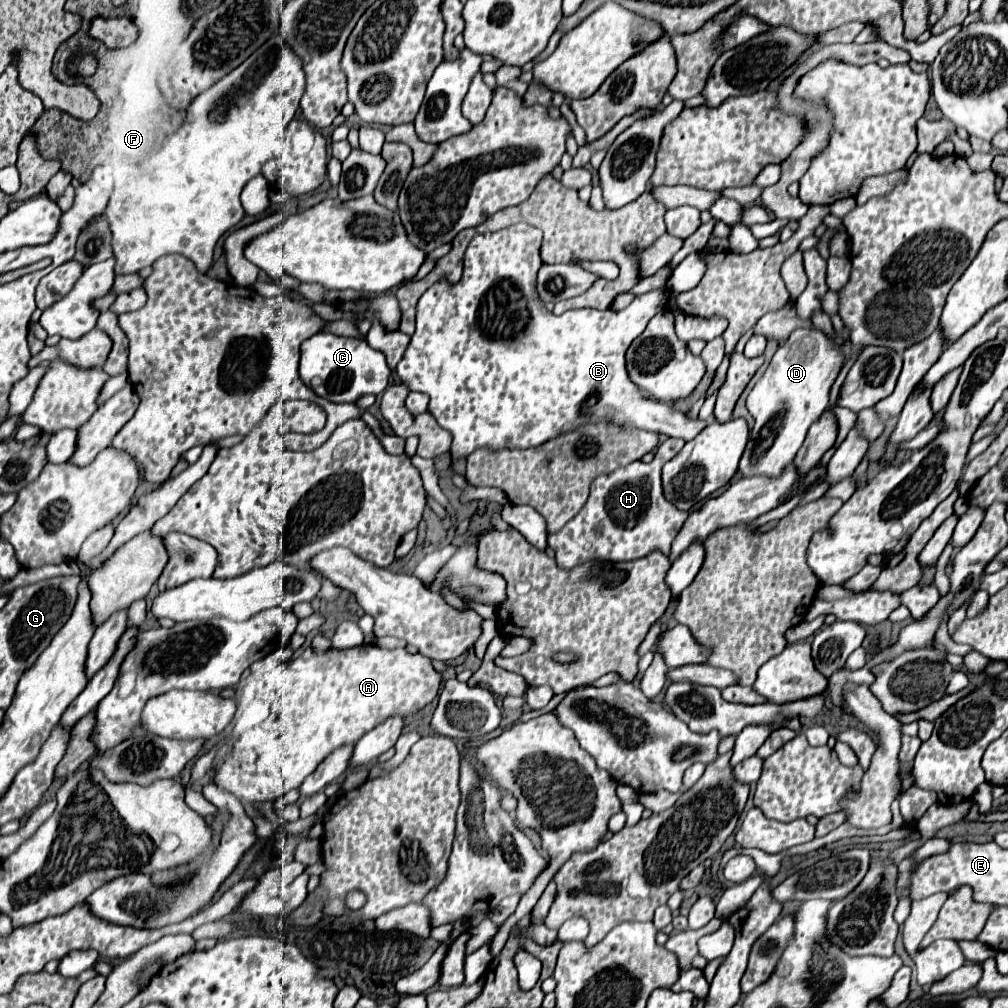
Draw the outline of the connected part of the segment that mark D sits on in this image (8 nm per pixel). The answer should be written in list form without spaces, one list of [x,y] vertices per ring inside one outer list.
[[[796,329],[788,337],[788,341],[778,347],[778,351],[772,357],[772,363],[768,365],[766,373],[760,377],[760,381],[756,383],[756,387],[752,389],[752,393],[748,395],[748,401],[746,401],[748,411],[754,417],[754,425],[752,425],[750,439],[748,439],[746,451],[742,455],[740,467],[738,467],[738,471],[744,477],[752,477],[752,475],[780,477],[782,471],[794,461],[796,451],[800,449],[810,425],[816,423],[816,419],[820,419],[820,415],[828,409],[830,387],[836,381],[838,371],[840,371],[842,361],[844,361],[844,357],[838,353],[838,345],[846,339],[848,339],[846,331],[836,333],[836,337],[830,339],[818,329]]]

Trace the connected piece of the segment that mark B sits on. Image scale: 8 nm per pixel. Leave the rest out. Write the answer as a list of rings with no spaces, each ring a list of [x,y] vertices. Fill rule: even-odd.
[[[516,223],[512,227],[500,229],[496,233],[484,233],[484,235],[476,235],[464,255],[464,275],[458,283],[448,283],[446,279],[436,281],[430,289],[426,289],[426,293],[418,299],[416,305],[416,333],[412,335],[412,341],[402,357],[402,361],[396,365],[396,373],[400,377],[402,383],[408,385],[408,389],[412,391],[422,391],[430,397],[428,403],[428,411],[436,417],[436,421],[440,423],[440,427],[444,427],[446,431],[452,433],[452,447],[450,447],[450,455],[454,461],[458,459],[466,459],[472,451],[486,447],[492,451],[500,451],[500,449],[528,449],[528,447],[538,447],[558,435],[564,435],[568,431],[574,431],[580,425],[586,423],[612,423],[618,427],[636,427],[636,429],[646,429],[646,431],[660,431],[666,433],[670,437],[680,437],[684,441],[690,441],[692,435],[696,435],[698,431],[702,431],[704,423],[708,421],[700,421],[694,419],[690,421],[686,417],[686,413],[674,411],[672,405],[654,401],[650,397],[646,397],[630,379],[626,373],[626,361],[624,361],[624,353],[628,349],[628,345],[640,335],[640,331],[644,331],[644,327],[648,325],[648,319],[652,319],[656,313],[660,313],[666,303],[668,303],[668,289],[660,289],[660,291],[650,291],[646,295],[636,297],[636,303],[630,303],[624,311],[598,311],[598,309],[570,309],[562,315],[552,315],[544,303],[540,301],[538,293],[536,293],[536,273],[542,267],[542,259],[540,259],[540,243],[542,243],[542,231],[528,225],[528,223]]]

